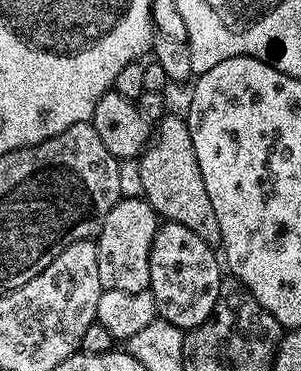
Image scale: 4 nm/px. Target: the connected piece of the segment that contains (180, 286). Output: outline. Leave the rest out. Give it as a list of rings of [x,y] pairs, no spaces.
[[[174,222],[158,225],[150,244],[148,291],[153,296],[153,305],[164,321],[182,332],[201,326],[209,319],[223,282],[217,271],[218,255],[216,258],[209,250],[212,250],[210,243],[195,236],[191,228],[183,228],[183,224]]]

